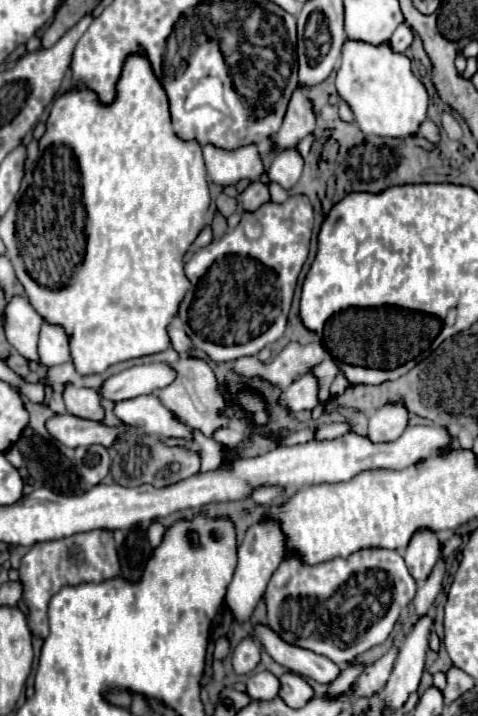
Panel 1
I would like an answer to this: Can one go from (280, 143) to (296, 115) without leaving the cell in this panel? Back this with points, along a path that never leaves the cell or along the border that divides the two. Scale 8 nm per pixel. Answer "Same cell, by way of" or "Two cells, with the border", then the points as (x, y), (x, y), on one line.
Same cell, by way of (294, 129)

